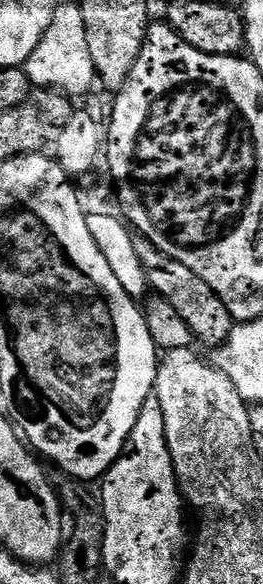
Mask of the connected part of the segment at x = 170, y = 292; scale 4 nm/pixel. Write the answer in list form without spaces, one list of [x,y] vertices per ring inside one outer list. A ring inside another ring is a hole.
[[[134,238],[134,253],[138,253],[138,261],[144,266],[149,288],[161,295],[178,312],[178,317],[182,317],[182,321],[190,325],[193,340],[197,344],[205,343],[209,349],[221,347],[230,337],[234,320],[224,302],[214,293],[214,289],[210,289],[210,285],[206,285],[206,281],[202,281],[202,277],[198,277],[194,269],[186,269],[182,261],[166,257],[166,253],[159,251],[148,239]]]

